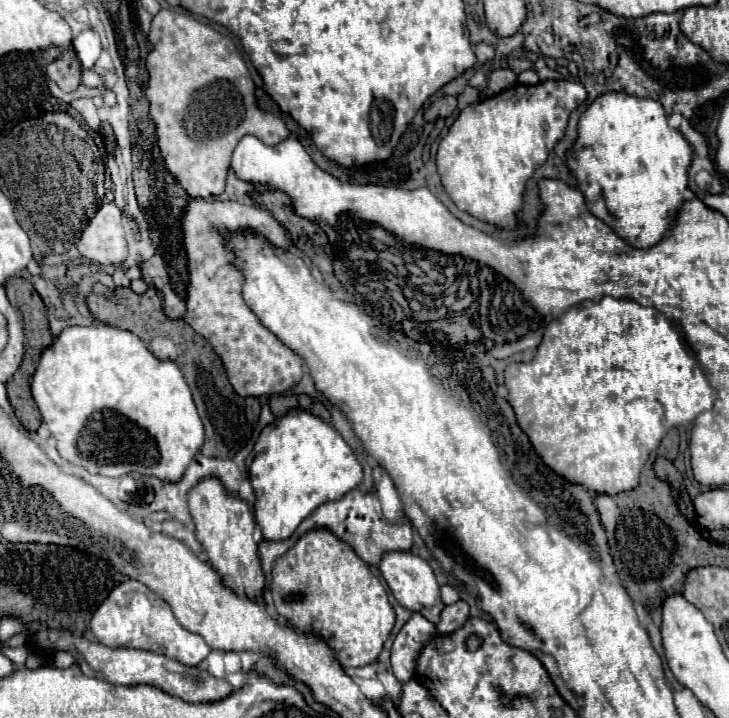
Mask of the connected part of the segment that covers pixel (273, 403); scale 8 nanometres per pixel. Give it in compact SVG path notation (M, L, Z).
M272 396L270 398L270 408L272 408L272 412L274 412L274 416L276 418L280 418L280 416L284 416L284 412L288 410L288 408L292 408L294 406L294 398L284 398L284 396Z

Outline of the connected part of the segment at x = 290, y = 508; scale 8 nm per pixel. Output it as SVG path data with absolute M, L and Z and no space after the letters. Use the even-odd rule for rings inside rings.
M290 410L288 416L276 420L274 424L266 426L254 446L254 462L250 466L250 484L254 488L254 516L256 524L262 530L262 538L268 542L280 542L294 534L302 520L306 520L318 506L324 502L340 500L346 492L354 490L362 482L362 466L356 460L352 448L344 442L344 438L320 418L304 412L304 410Z

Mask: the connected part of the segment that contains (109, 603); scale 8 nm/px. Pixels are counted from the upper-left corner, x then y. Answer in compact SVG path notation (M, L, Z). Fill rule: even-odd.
M124 580L112 590L104 604L94 612L90 620L90 630L98 638L98 642L108 648L150 650L178 660L186 666L196 666L210 654L210 646L204 642L204 638L184 630L174 618L168 602L164 602L158 594L136 580Z

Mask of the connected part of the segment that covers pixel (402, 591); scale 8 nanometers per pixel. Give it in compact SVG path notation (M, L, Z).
M390 552L390 554L384 554L384 558L380 562L380 574L386 580L386 584L390 586L394 598L406 610L422 614L432 624L440 622L444 602L440 600L440 586L438 586L436 576L434 576L434 572L426 560L422 560L420 556L414 556L412 552Z

